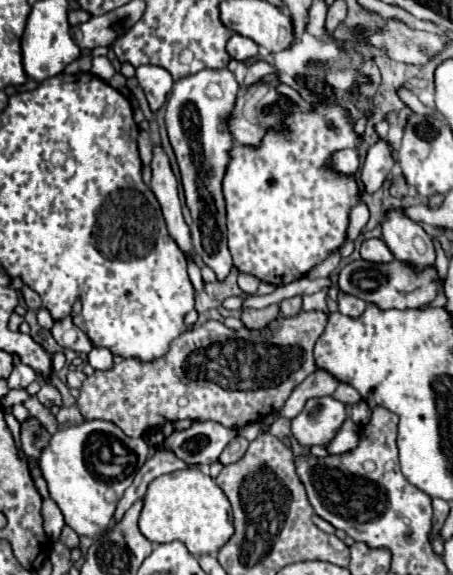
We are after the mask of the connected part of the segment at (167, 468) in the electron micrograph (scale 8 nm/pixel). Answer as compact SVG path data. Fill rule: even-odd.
M155 450L153 456L141 466L141 470L137 472L133 484L125 490L125 496L119 500L117 504L117 512L115 512L115 520L121 520L121 516L125 514L125 510L137 500L137 498L143 498L145 496L145 490L149 486L151 480L155 480L157 476L161 474L167 474L167 472L173 472L173 470L179 470L179 468L187 468L187 466L193 466L193 464L187 464L183 462L181 458L177 458L171 450Z

